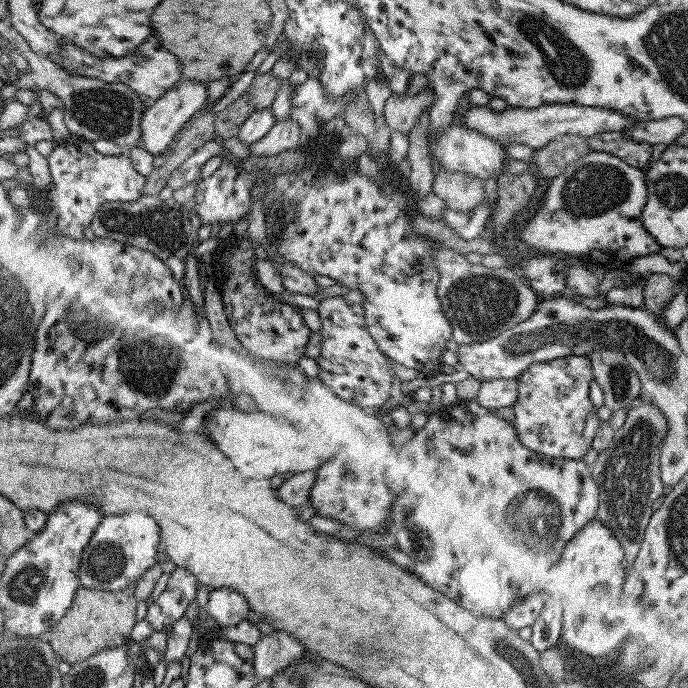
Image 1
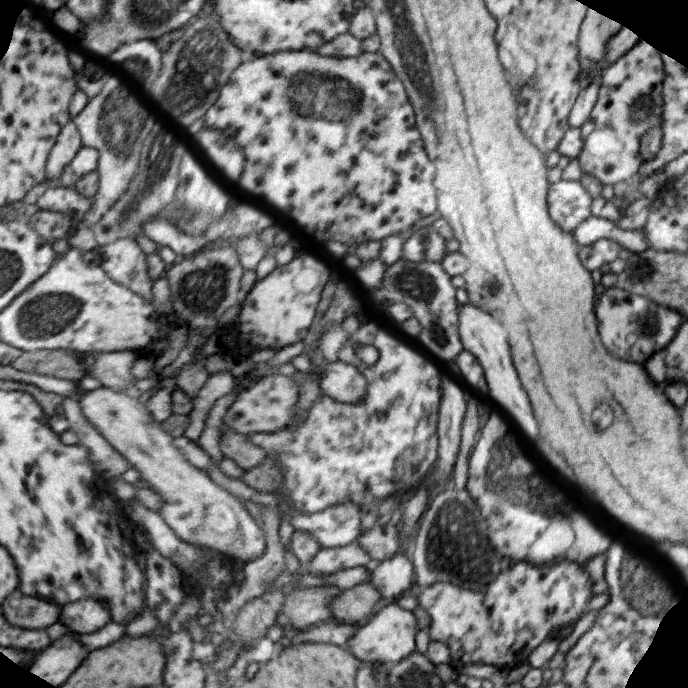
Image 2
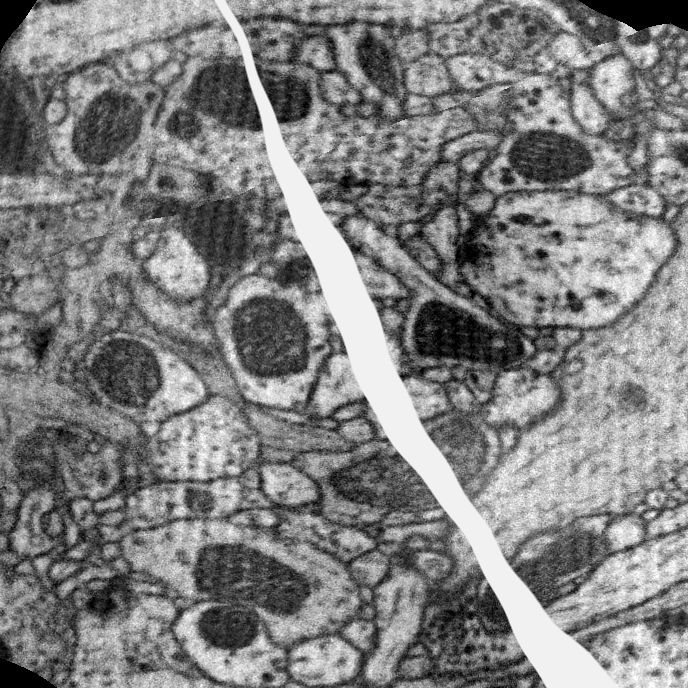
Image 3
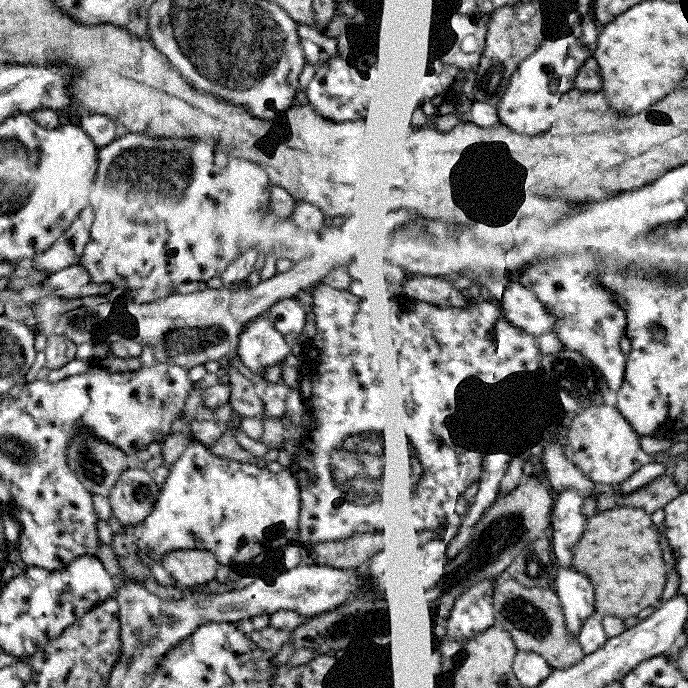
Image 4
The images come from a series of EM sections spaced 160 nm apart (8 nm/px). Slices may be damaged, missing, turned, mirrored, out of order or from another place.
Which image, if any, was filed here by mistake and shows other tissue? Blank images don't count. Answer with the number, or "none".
3

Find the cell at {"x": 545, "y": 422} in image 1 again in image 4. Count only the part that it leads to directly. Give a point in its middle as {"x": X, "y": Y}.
{"x": 15, "y": 441}

